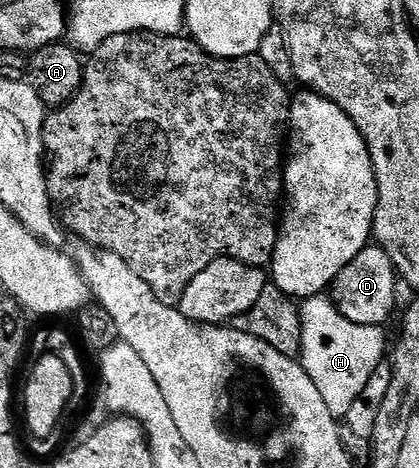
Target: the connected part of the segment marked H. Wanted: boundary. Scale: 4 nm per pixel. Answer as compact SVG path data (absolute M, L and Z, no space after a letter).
M329 295L311 296L301 305L302 314L302 369L316 382L320 398L336 418L344 418L359 398L373 371L384 361L388 352L386 336L379 326L360 326L348 322Z

